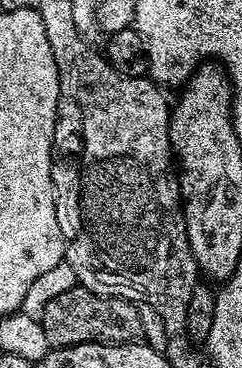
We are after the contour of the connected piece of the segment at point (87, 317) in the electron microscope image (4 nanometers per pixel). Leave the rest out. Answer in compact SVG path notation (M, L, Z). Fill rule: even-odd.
M81 283L53 298L44 308L41 322L44 335L48 335L51 349L66 349L70 345L84 343L129 345L137 342L142 336L141 319L135 302L105 293L93 293L89 287Z

